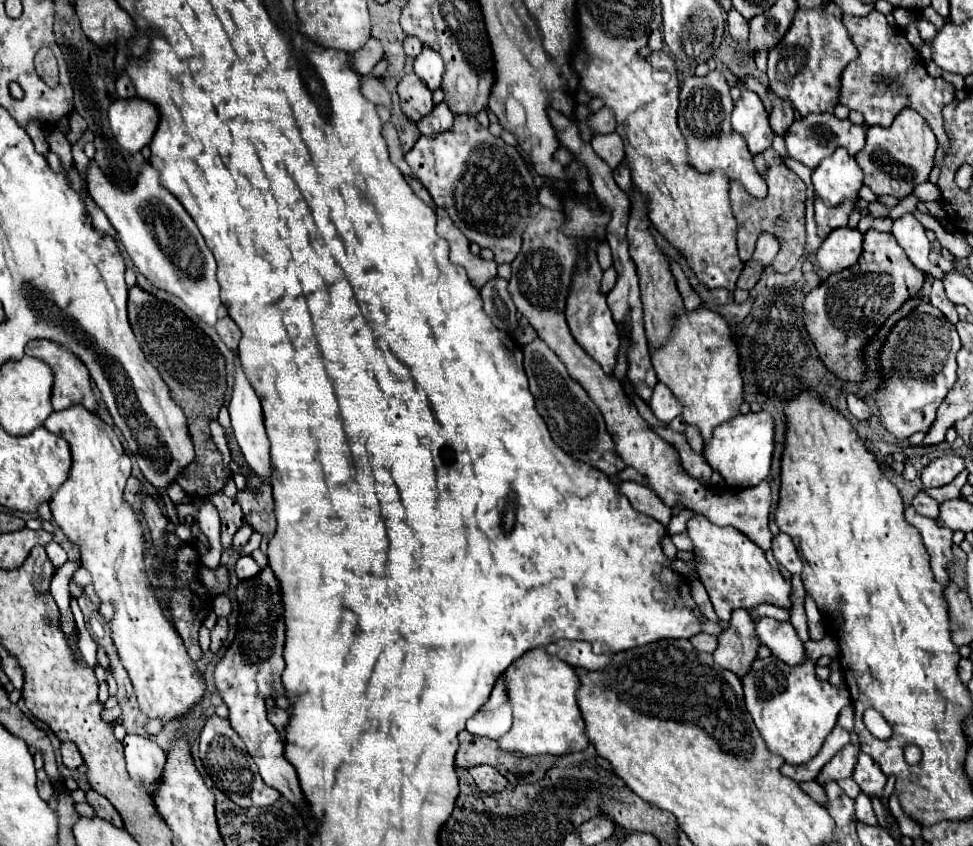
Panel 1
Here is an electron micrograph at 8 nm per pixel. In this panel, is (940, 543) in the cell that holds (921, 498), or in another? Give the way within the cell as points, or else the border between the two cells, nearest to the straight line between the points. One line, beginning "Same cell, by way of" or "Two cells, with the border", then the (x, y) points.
Two cells, with the border (911, 506), (914, 506), (918, 513), (921, 513), (926, 517), (937, 519)

